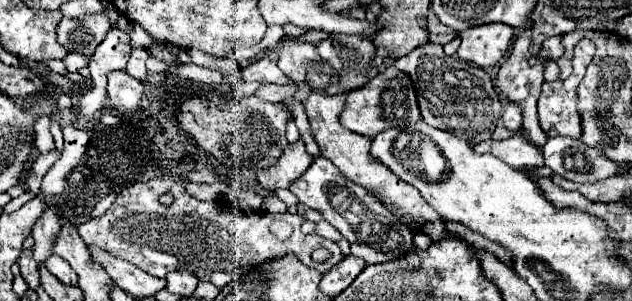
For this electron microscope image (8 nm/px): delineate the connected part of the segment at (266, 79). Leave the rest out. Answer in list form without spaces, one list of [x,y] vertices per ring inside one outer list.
[[[275,53],[263,57],[261,61],[253,63],[245,71],[241,71],[237,75],[237,79],[241,79],[241,81],[261,81],[261,83],[279,83],[279,85],[291,83],[291,79],[287,79],[281,73],[281,69],[277,67],[277,55]]]

